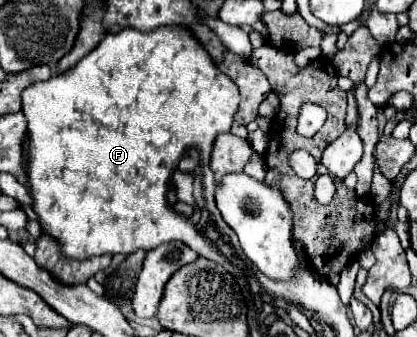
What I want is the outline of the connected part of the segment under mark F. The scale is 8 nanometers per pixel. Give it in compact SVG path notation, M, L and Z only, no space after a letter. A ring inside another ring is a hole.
M179 24L159 26L153 32L125 28L117 34L107 34L75 68L23 90L23 114L27 118L27 136L31 138L29 184L43 232L61 242L63 254L79 260L117 252L131 254L139 248L153 250L163 242L183 240L201 256L225 266L225 270L231 266L231 260L217 246L219 242L229 244L235 256L243 260L245 270L247 266L253 268L243 258L243 250L239 250L237 234L231 232L215 206L215 180L209 170L215 138L231 130L239 100L235 82L217 68L195 34ZM189 148L201 150L203 196L209 212L207 224L191 222L187 216L175 212L167 200L167 176L173 176Z

